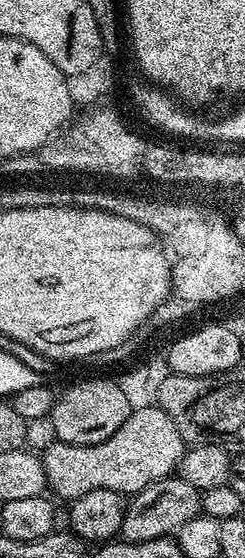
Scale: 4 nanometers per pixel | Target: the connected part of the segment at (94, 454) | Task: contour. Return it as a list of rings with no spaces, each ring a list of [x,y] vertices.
[[[150,404],[131,409],[128,420],[100,444],[77,446],[56,440],[41,451],[40,457],[49,493],[55,499],[73,500],[97,490],[123,496],[138,494],[153,482],[173,475],[187,449],[188,443],[180,436],[176,424],[158,405]]]

